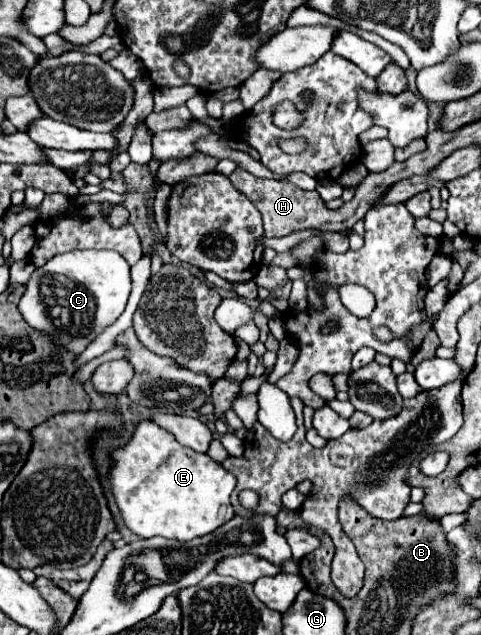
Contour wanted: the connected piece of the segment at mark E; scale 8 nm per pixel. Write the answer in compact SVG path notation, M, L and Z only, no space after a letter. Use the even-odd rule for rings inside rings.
M143 421L137 427L131 443L127 443L123 449L113 451L113 459L115 459L115 467L111 471L113 495L117 499L117 505L127 527L143 539L159 535L175 541L189 541L213 533L217 527L221 527L235 515L231 505L231 493L237 483L235 477L229 471L225 471L221 463L213 461L209 455L197 453L181 445L167 429L161 429L153 421Z

